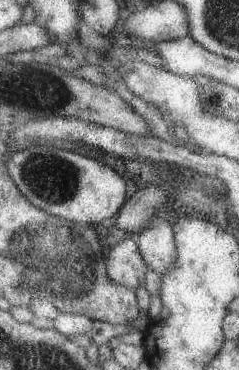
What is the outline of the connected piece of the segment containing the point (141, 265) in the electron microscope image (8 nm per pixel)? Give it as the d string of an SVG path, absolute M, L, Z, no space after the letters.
M135 236L118 243L110 251L107 264L112 280L118 281L118 284L126 284L134 290L142 288L150 270Z

